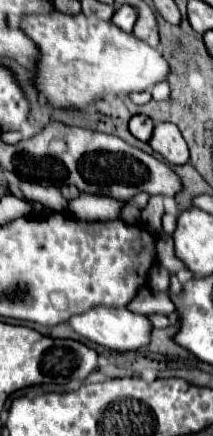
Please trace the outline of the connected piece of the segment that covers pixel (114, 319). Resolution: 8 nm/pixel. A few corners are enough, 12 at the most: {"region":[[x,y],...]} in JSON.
{"region":[[89,310],[69,320],[113,352],[151,342],[153,324],[131,310]]}

